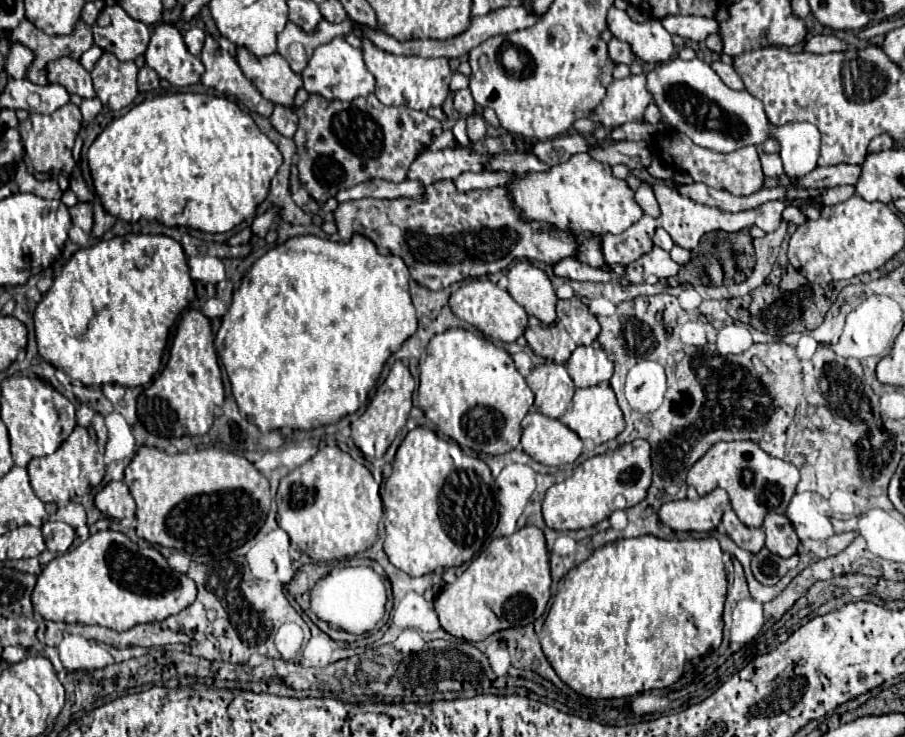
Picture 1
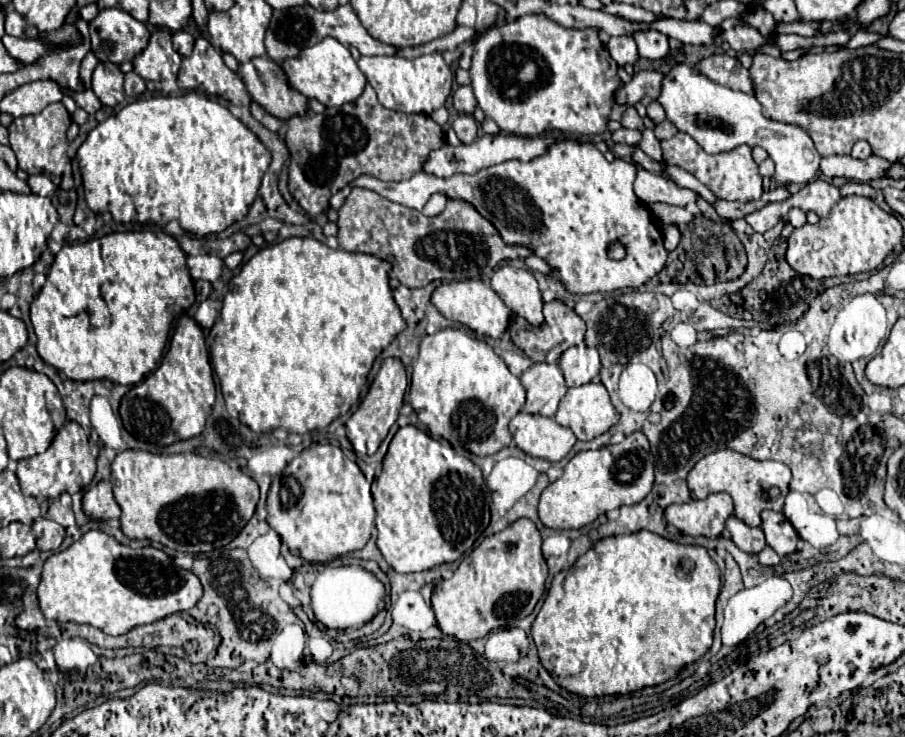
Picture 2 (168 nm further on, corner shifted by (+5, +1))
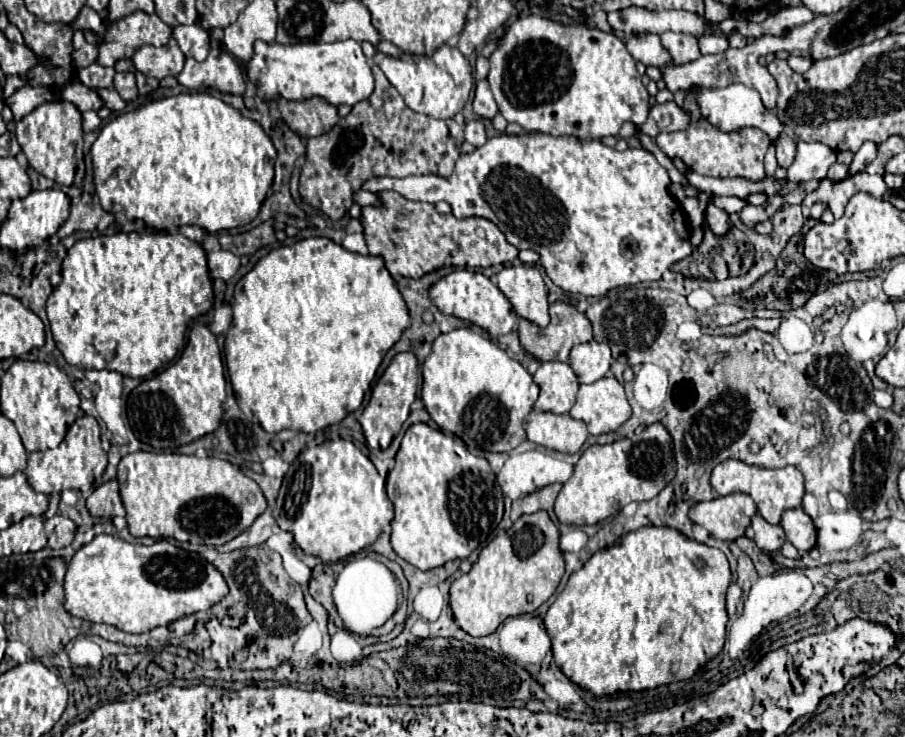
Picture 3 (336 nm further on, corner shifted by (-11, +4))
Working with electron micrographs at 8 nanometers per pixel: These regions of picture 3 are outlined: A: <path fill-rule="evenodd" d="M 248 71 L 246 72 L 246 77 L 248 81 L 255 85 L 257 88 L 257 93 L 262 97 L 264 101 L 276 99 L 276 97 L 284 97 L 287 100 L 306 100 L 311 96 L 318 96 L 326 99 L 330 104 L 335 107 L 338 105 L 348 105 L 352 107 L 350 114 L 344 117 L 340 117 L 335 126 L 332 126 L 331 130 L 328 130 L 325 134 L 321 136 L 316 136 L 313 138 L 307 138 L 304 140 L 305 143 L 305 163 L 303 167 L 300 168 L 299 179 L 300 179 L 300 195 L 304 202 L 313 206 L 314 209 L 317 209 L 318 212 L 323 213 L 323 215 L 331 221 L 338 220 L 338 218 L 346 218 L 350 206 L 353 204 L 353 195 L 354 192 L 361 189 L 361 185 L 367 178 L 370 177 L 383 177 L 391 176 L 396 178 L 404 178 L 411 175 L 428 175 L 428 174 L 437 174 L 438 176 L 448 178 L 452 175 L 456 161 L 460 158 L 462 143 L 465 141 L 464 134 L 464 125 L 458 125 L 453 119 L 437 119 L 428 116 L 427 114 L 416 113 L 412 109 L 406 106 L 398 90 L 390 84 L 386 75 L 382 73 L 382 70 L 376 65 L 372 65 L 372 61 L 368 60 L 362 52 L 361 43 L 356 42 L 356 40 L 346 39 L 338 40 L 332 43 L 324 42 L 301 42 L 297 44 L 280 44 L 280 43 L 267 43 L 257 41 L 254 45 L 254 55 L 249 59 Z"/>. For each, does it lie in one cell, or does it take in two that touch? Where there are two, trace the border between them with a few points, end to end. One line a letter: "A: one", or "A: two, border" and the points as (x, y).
A: two, border (373, 65), (371, 67), (374, 78), (373, 90), (370, 95), (358, 101), (353, 107)

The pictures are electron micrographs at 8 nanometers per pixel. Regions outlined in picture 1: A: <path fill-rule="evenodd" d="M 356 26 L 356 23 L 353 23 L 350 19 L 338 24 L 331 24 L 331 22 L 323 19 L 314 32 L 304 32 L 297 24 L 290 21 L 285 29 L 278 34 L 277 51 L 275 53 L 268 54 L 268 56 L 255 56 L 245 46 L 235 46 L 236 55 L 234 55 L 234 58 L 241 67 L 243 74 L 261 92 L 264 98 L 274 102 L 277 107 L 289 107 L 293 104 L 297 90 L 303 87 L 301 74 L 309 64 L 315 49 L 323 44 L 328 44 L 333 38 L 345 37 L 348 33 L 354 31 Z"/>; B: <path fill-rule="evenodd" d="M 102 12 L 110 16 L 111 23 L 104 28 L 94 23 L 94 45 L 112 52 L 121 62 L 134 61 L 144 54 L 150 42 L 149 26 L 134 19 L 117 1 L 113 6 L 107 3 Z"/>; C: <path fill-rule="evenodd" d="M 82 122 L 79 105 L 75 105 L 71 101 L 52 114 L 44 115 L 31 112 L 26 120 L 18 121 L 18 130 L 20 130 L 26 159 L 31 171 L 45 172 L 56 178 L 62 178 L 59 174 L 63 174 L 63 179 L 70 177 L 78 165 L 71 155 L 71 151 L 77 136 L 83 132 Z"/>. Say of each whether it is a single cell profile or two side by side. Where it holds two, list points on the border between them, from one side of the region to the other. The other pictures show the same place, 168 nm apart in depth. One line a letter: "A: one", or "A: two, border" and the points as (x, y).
A: two, border (275, 51), (288, 64), (300, 75)
B: one
C: one

